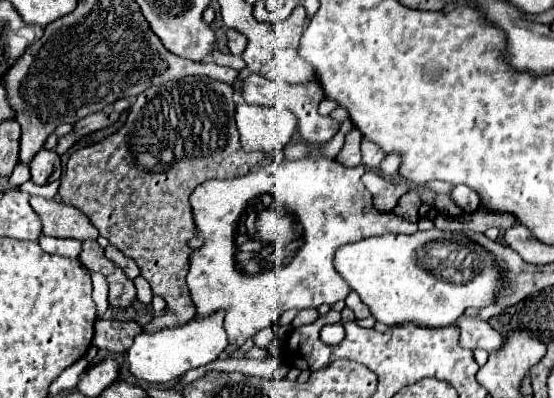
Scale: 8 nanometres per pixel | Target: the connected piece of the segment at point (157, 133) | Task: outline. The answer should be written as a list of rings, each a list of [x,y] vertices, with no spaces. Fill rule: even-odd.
[[[192,75],[174,83],[164,83],[146,89],[136,97],[128,119],[120,131],[106,137],[100,143],[78,149],[70,155],[66,165],[66,175],[60,185],[62,203],[78,207],[92,225],[100,231],[110,245],[118,247],[126,257],[132,257],[140,269],[140,275],[150,283],[152,293],[164,297],[166,315],[154,317],[146,331],[172,329],[186,325],[194,319],[194,303],[190,299],[190,289],[186,287],[186,273],[192,249],[186,245],[194,237],[192,209],[188,203],[190,193],[196,185],[208,179],[230,179],[246,175],[256,163],[266,159],[266,153],[246,153],[240,147],[236,121],[234,121],[234,89],[228,83]]]

